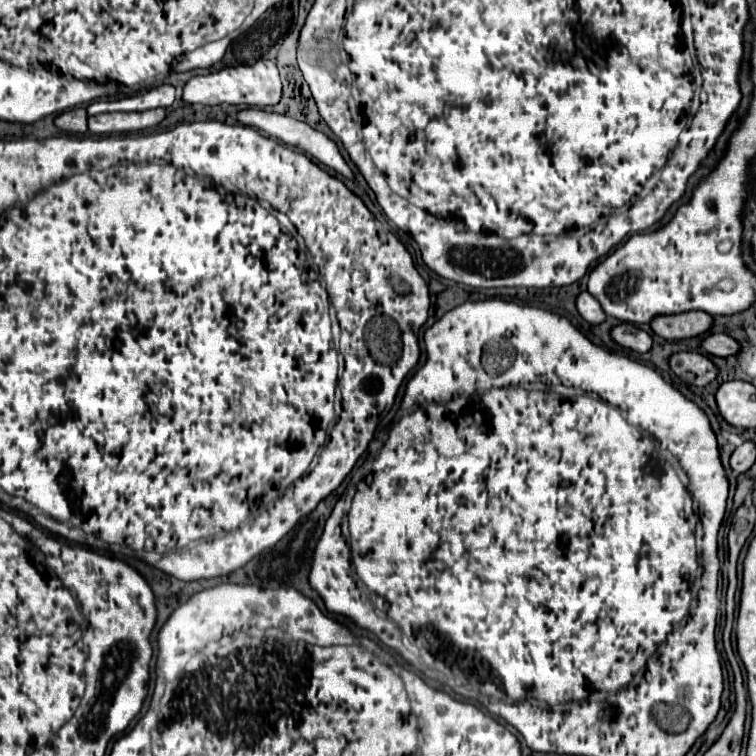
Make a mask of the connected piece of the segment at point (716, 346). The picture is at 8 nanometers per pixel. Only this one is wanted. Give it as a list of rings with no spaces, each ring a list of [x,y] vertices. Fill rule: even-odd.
[[[712,333],[702,341],[702,347],[716,357],[730,357],[740,353],[740,343],[734,341],[730,335],[724,333]]]

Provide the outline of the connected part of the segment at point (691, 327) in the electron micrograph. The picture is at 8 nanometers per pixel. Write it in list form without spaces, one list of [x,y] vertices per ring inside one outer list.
[[[690,311],[680,313],[674,317],[658,317],[652,321],[652,331],[664,339],[690,339],[710,331],[714,319],[704,311]]]

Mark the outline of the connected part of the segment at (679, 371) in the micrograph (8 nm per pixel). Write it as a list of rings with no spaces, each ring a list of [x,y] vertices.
[[[682,351],[672,355],[670,367],[683,383],[698,387],[704,387],[718,377],[718,367],[712,363],[712,359],[694,351]]]

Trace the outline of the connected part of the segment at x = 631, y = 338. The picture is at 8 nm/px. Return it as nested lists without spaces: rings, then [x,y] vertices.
[[[630,323],[616,325],[612,329],[612,337],[622,347],[632,349],[632,351],[638,351],[638,353],[646,353],[652,347],[652,337],[644,329],[636,327],[636,325],[630,325]]]

